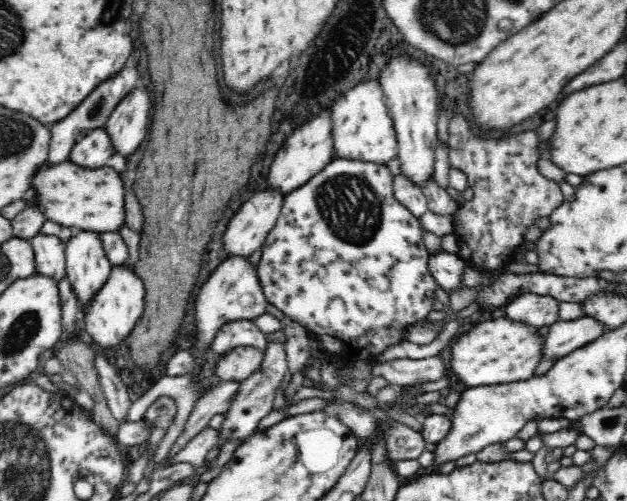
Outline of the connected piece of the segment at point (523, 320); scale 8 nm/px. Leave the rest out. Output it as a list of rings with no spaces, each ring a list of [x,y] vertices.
[[[524,293],[507,301],[504,306],[505,319],[511,319],[531,329],[549,328],[559,321],[559,300],[551,296]]]

